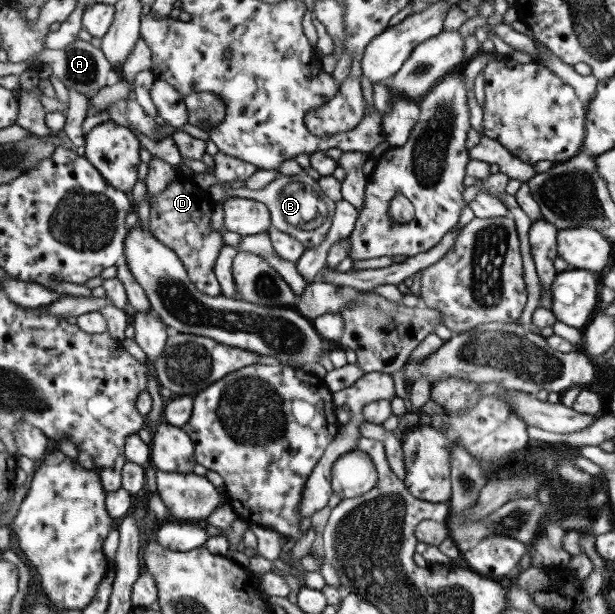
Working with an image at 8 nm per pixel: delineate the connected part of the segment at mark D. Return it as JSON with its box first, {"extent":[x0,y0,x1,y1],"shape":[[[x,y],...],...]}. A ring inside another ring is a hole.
{"extent":[148,176,224,298],"shape":[[[179,176],[171,183],[167,183],[165,189],[152,198],[148,204],[149,232],[177,255],[195,290],[210,298],[219,297],[222,292],[215,278],[213,266],[224,242],[221,239],[221,230],[218,232],[211,228],[211,212],[215,202],[209,193],[199,188],[191,178]]]}

